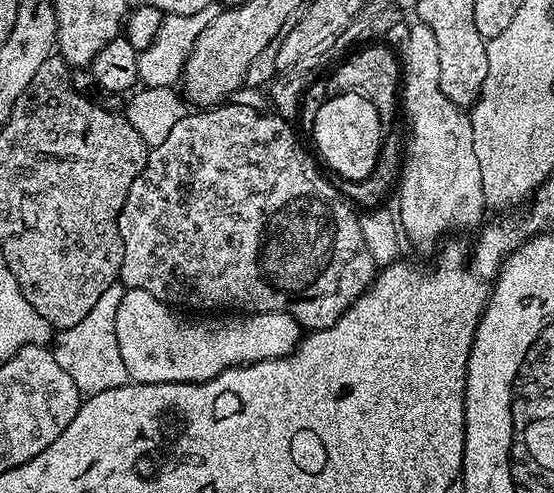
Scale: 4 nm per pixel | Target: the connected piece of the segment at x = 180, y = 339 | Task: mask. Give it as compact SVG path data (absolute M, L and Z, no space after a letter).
M126 289L114 318L114 331L127 377L137 383L204 382L233 366L294 354L301 327L285 312L207 316L191 322L144 289Z

